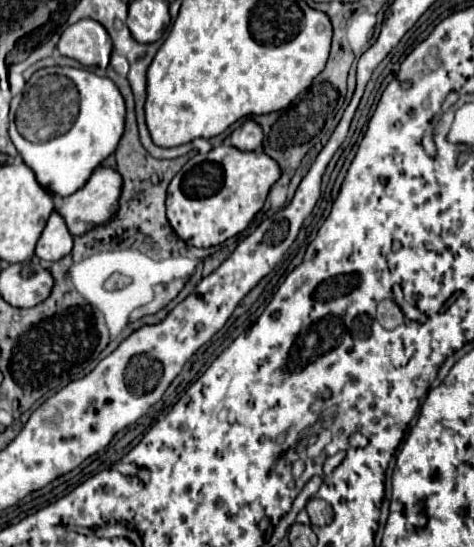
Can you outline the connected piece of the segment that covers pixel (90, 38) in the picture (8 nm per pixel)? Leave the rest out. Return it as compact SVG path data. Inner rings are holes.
M86 18L62 32L58 50L62 56L74 58L82 66L104 70L110 62L112 40L100 22Z

